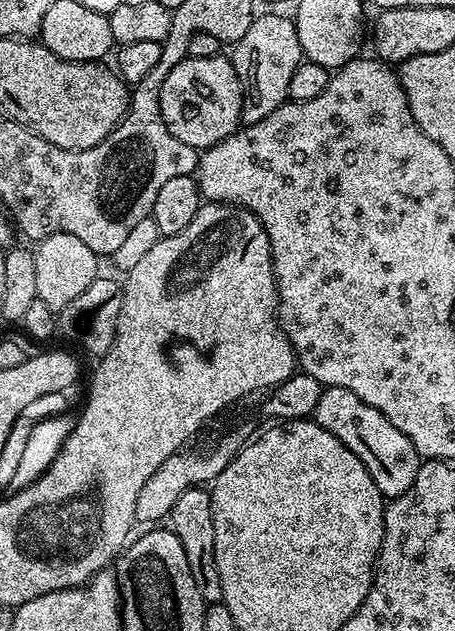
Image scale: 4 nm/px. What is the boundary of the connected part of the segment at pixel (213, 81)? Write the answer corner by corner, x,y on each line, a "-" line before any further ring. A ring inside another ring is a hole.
221,53
214,57
189,57
181,63
176,63
174,69
170,69
166,81
162,81
160,90
162,101
162,121
166,121
166,129
178,137
186,145
197,149
207,149
220,143
226,137
230,137
241,126
242,101
244,90
238,81
238,73
234,69
231,58

